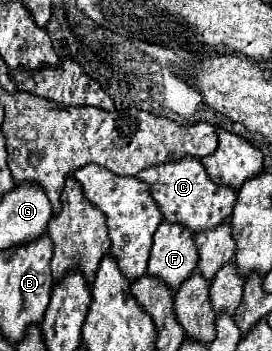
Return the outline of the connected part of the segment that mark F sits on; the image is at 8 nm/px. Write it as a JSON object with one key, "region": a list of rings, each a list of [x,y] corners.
{"region":[[[162,222],[154,234],[148,260],[148,276],[160,278],[168,288],[176,290],[192,272],[196,272],[198,252],[194,236],[180,224]]]}

